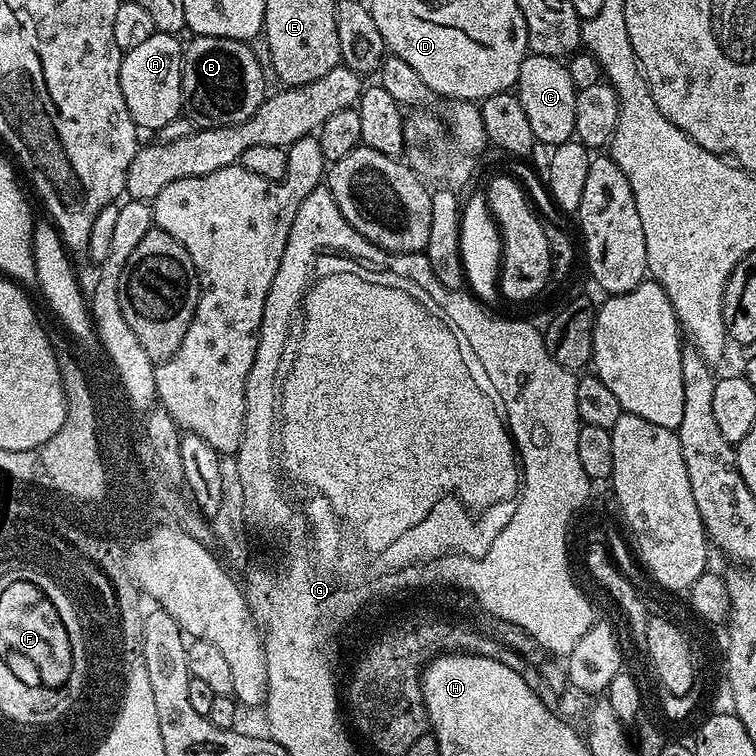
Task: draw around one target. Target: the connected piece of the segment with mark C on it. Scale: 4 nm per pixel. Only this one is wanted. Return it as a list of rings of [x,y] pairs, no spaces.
[[[535,54],[525,56],[514,91],[522,102],[522,110],[526,110],[530,130],[534,130],[534,138],[541,145],[565,144],[567,140],[575,137],[574,104],[578,89],[574,86],[574,82],[570,82],[568,65],[563,59]]]

